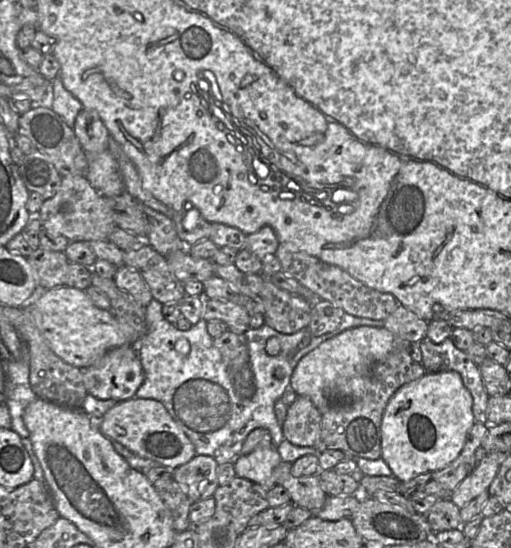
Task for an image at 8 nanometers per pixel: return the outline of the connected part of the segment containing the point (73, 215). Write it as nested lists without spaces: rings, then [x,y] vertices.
[[[66,175],[61,178],[60,186],[53,197],[44,200],[37,217],[42,230],[53,235],[62,235],[71,241],[101,241],[108,240],[116,227],[108,197],[100,195],[83,176]]]

